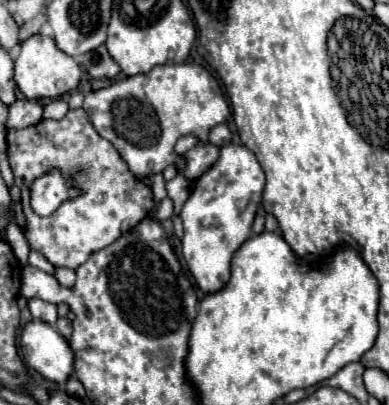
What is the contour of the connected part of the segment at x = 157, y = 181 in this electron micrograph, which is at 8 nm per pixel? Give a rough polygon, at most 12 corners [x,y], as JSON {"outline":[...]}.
{"outline":[[162,174],[152,176],[154,212],[160,200],[166,198]]}

